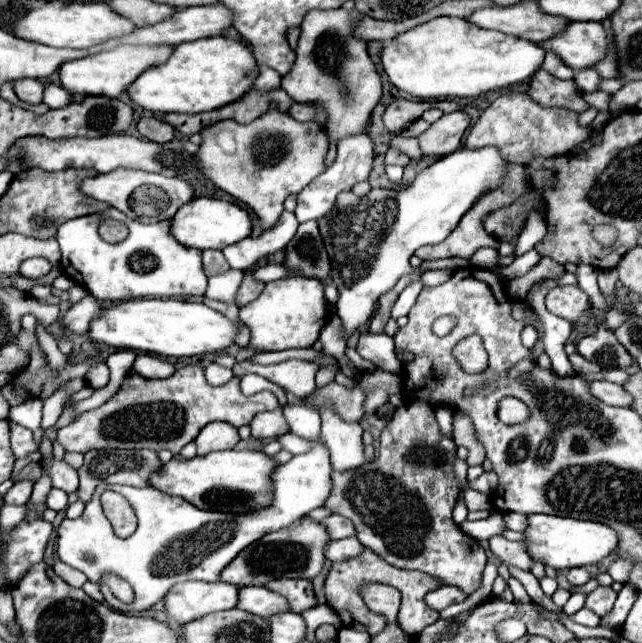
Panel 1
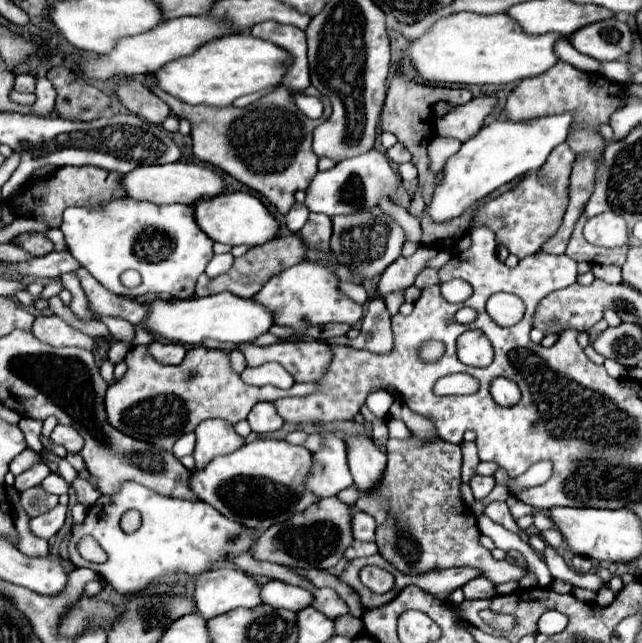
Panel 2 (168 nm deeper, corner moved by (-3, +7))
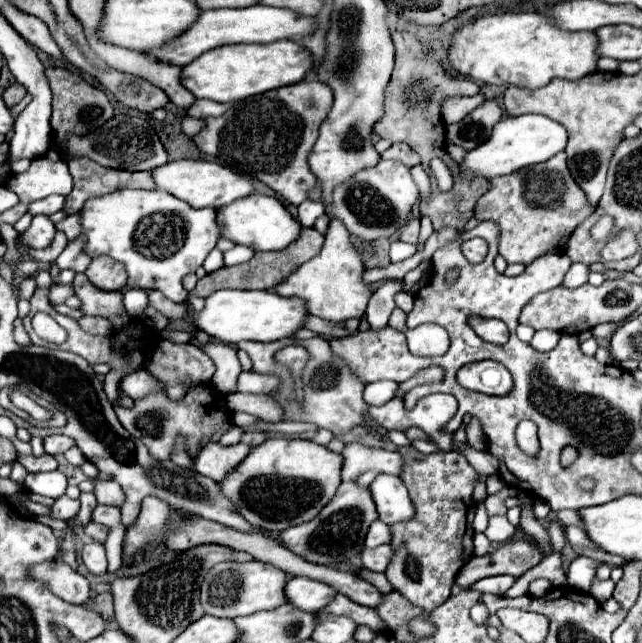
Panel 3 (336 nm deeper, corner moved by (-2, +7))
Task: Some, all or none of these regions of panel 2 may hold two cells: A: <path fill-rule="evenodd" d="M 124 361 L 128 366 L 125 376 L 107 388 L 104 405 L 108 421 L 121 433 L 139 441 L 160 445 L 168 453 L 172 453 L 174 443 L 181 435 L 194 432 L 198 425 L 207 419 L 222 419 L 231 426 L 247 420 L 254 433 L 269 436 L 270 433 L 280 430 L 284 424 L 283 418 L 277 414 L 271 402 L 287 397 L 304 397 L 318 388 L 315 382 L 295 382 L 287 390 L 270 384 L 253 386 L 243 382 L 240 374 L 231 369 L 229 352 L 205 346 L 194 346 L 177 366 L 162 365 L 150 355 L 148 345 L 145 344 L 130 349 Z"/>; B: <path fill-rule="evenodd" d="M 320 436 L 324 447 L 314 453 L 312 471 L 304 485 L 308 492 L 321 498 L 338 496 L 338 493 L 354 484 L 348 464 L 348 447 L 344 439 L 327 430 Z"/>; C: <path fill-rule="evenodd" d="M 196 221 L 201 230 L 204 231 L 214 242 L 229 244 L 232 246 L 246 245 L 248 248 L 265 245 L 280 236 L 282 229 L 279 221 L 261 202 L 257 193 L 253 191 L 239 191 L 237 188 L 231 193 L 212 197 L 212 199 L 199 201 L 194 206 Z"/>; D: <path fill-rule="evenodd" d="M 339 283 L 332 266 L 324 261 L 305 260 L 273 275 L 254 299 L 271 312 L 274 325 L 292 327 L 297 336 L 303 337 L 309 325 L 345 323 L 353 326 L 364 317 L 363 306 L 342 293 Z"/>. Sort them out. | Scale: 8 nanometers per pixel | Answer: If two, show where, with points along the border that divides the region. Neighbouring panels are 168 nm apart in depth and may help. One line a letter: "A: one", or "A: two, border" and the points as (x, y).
A: two, border (270, 403), (268, 401), (256, 403), (250, 409), (246, 419)
B: one
C: one
D: one

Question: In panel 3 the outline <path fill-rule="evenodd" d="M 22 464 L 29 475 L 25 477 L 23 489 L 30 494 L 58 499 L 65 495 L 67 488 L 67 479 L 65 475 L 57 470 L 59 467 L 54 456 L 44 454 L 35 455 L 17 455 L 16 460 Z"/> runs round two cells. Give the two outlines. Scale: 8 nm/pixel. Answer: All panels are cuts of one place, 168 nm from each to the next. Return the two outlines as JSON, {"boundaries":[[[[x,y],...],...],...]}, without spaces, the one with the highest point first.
{"boundaries":[[[[44,454],[41,456],[35,455],[17,455],[16,460],[26,468],[28,474],[45,473],[55,471],[59,467],[57,460],[54,456]]],[[[59,470],[29,474],[23,482],[23,489],[30,494],[58,499],[65,495],[67,479]]]]}

